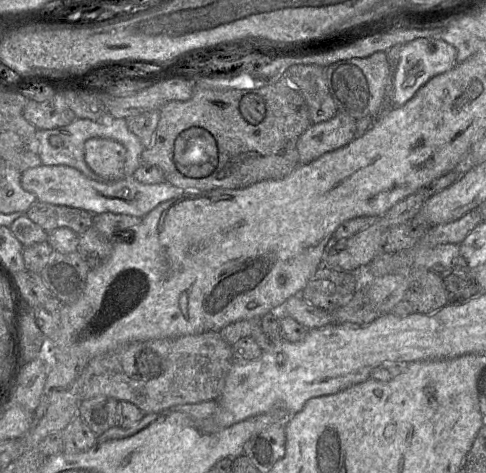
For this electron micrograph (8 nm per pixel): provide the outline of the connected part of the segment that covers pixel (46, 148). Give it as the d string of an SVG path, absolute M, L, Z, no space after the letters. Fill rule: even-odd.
M108 117L100 121L76 118L70 124L55 129L38 129L39 155L42 165L66 165L77 169L86 177L97 182L109 182L95 174L86 164L84 159L84 145L91 138L109 138L120 142L126 150L124 164L124 177L132 177L136 169L142 164L141 154L145 149L140 139L131 132L126 123L126 118Z

